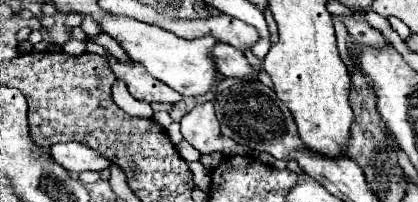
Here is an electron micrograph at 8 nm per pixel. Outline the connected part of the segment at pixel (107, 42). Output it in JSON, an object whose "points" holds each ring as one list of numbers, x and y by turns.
{"points":[[101,32,99,35,92,39,88,38,88,40,103,46,109,52,109,54,116,57,116,59,118,59,119,61,125,63,130,61,130,58,122,49,122,47,109,35]]}

